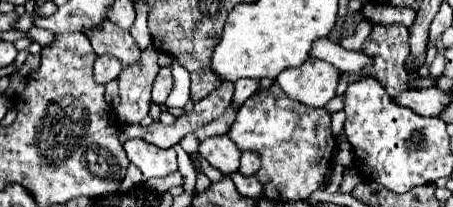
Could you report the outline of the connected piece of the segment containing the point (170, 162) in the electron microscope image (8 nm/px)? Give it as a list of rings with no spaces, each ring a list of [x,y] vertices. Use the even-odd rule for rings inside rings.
[[[129,140],[123,148],[127,158],[143,172],[143,180],[163,178],[177,170],[177,156],[173,148],[157,148],[145,140]]]

